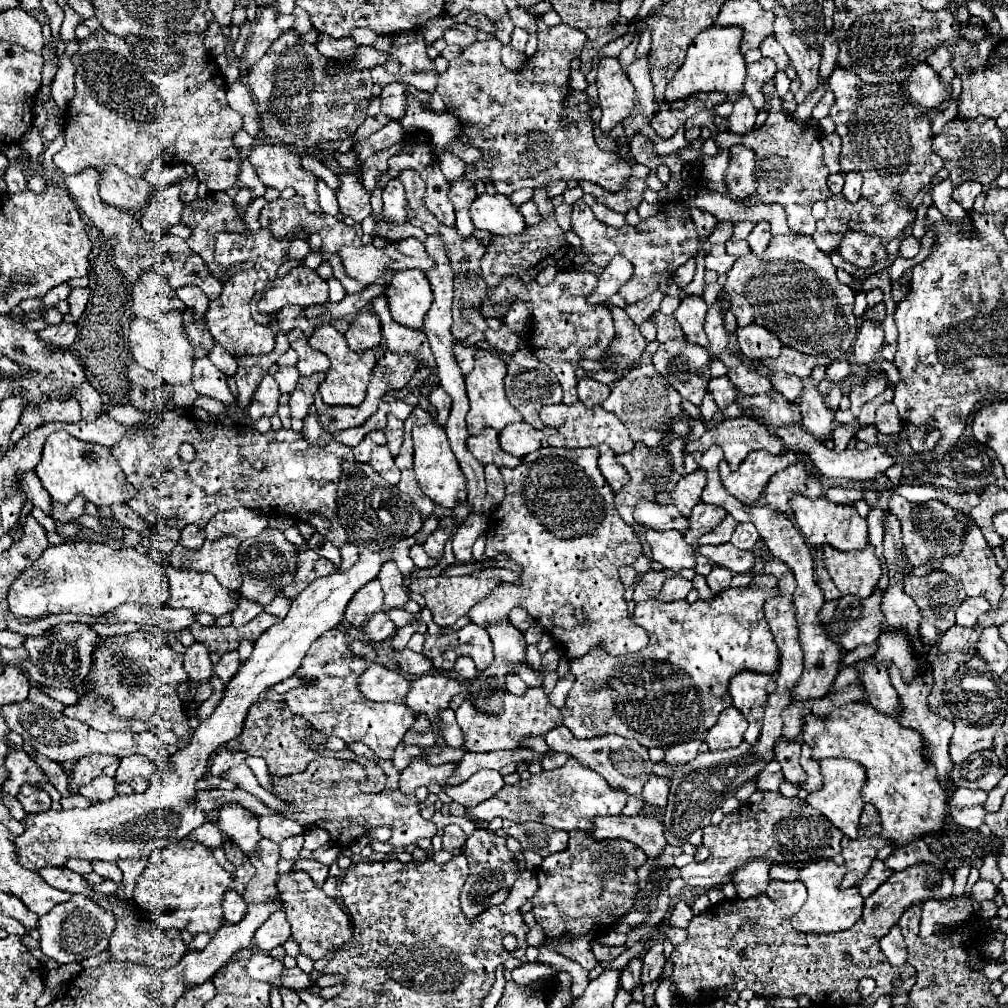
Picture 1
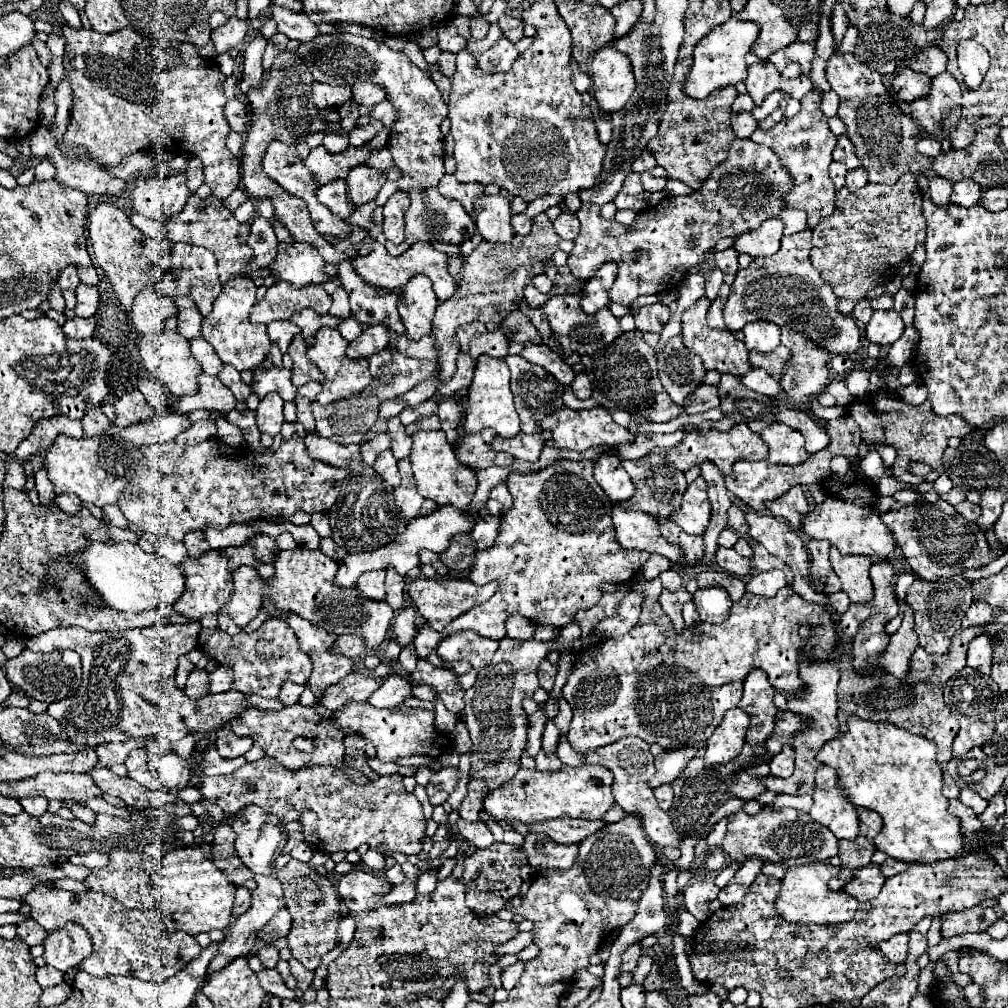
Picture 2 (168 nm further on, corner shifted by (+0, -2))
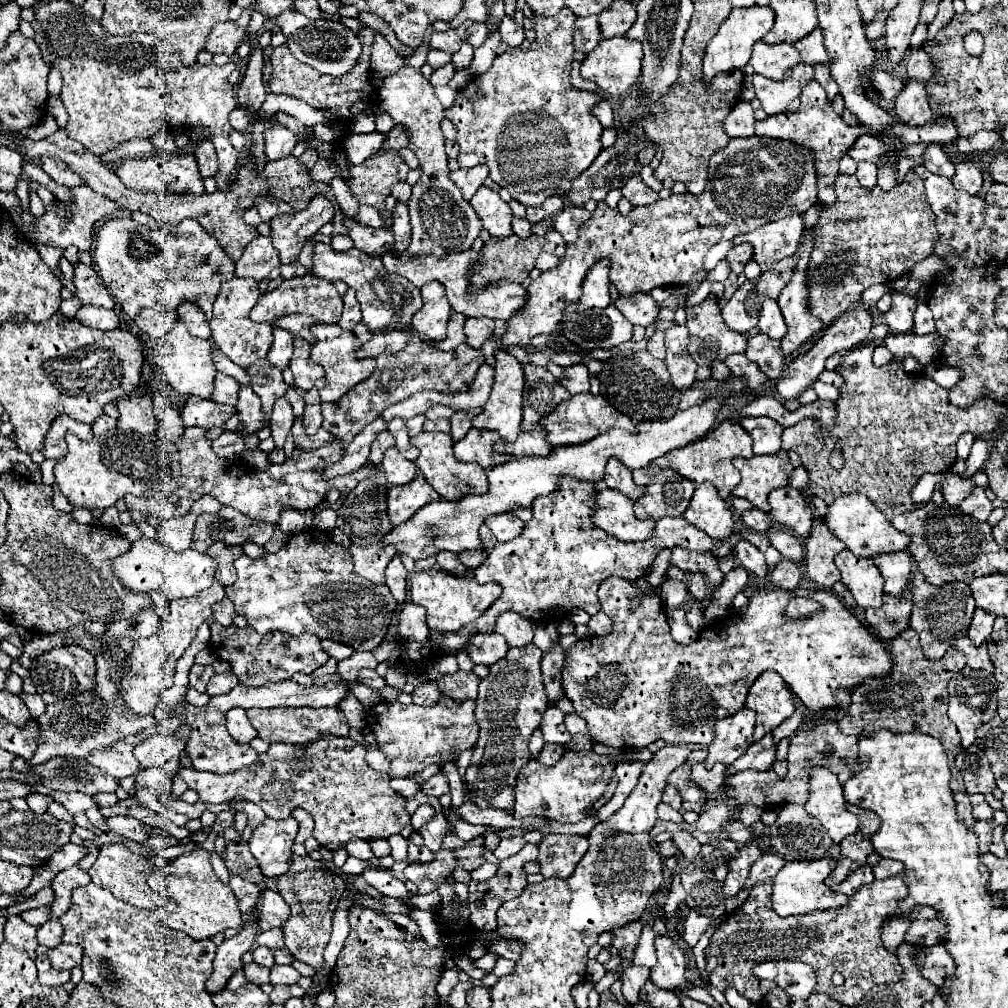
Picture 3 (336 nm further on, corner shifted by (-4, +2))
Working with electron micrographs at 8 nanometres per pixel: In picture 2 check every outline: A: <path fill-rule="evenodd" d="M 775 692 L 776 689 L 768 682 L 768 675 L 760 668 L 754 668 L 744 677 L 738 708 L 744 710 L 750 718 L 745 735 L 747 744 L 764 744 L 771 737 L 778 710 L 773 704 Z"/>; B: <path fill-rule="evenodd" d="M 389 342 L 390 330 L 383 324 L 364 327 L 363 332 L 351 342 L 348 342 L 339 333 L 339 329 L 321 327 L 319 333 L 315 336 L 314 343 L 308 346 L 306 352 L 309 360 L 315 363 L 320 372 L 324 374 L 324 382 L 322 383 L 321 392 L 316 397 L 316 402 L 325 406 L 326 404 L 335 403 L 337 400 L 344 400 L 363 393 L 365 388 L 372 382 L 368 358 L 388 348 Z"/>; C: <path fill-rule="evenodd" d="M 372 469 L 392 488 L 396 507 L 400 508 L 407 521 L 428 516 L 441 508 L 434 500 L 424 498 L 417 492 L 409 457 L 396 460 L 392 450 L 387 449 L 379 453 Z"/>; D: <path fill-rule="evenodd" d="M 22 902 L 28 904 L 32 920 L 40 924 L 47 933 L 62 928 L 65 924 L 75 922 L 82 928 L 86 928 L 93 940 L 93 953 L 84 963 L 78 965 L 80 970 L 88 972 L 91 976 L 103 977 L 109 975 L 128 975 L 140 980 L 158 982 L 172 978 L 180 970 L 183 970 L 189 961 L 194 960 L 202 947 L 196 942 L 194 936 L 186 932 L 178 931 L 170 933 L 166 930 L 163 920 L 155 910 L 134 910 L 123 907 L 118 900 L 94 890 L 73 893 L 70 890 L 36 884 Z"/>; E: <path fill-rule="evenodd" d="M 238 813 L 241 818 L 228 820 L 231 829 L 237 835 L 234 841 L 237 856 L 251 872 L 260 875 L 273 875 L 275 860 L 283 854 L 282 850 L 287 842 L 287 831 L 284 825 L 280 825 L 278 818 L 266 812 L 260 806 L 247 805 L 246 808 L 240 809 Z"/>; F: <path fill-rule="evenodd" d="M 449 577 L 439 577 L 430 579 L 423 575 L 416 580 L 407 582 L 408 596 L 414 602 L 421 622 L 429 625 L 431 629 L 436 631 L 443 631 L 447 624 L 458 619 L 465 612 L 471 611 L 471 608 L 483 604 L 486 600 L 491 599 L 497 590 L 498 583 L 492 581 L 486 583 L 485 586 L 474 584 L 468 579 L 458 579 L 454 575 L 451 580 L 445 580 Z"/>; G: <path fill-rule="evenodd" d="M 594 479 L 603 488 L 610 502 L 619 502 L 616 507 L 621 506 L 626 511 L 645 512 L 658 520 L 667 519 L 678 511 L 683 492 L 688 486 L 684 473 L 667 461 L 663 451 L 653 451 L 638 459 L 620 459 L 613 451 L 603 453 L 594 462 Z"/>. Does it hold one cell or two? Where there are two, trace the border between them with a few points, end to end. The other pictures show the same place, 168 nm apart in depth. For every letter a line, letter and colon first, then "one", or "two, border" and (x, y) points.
A: one
B: two, border (349, 342), (345, 352), (351, 358), (364, 357), (367, 359)
C: two, border (398, 460), (399, 484), (392, 488)
D: one
E: one
F: one
G: two, border (622, 459), (620, 461), (621, 466), (629, 476), (634, 491), (630, 497), (618, 501)

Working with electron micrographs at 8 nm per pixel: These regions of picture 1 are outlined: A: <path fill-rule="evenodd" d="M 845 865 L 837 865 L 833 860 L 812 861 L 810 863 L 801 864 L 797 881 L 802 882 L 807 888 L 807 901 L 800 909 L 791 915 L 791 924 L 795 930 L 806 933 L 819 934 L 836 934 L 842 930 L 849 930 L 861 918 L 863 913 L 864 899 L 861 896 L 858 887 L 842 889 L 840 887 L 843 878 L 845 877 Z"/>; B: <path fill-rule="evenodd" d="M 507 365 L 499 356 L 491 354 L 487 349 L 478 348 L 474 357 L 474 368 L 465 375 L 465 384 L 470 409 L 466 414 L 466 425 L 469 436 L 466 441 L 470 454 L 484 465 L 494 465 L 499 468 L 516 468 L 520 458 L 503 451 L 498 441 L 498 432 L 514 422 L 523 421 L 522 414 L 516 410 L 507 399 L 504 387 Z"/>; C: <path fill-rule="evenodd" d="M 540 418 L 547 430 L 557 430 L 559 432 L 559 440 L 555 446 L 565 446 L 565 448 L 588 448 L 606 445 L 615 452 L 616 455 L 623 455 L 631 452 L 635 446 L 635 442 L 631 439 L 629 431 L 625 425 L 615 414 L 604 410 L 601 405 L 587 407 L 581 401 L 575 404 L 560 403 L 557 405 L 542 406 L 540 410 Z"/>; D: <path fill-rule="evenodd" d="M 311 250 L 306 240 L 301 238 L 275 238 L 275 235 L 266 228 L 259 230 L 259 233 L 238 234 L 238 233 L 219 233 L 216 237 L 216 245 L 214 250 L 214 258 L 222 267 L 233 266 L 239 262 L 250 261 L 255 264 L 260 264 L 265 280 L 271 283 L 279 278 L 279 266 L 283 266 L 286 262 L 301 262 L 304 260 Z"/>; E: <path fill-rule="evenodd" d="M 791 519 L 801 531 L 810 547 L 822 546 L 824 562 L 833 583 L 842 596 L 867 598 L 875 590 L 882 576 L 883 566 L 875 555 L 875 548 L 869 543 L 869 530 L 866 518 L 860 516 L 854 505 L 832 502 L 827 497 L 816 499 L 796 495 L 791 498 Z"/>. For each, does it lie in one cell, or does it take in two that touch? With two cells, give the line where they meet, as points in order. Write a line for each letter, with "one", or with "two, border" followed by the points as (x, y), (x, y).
A: one
B: two, border (497, 433), (493, 428), (487, 427), (475, 434), (469, 435)
C: one
D: one
E: two, border (869, 544), (862, 549), (852, 549), (850, 551), (840, 551), (827, 544), (821, 545)

